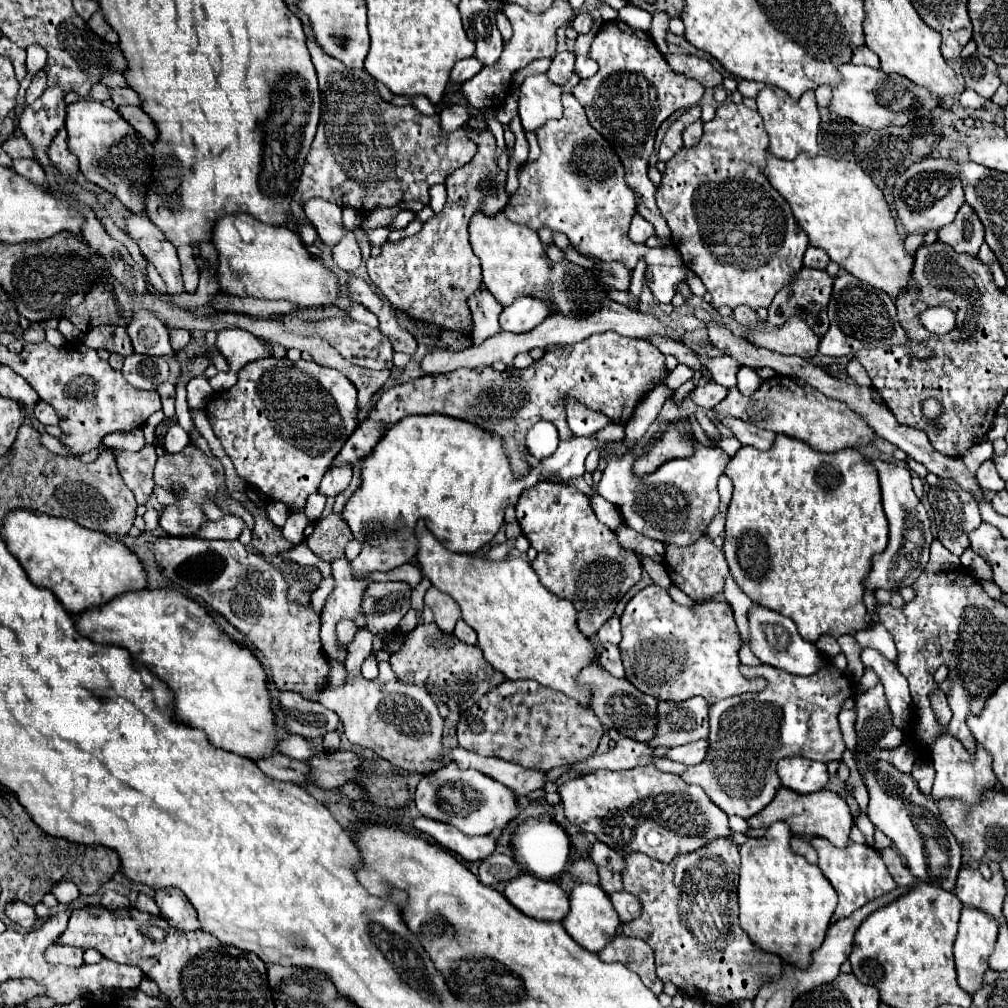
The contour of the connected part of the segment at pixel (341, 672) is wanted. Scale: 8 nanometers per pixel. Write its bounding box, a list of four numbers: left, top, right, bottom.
[327,659,347,687]

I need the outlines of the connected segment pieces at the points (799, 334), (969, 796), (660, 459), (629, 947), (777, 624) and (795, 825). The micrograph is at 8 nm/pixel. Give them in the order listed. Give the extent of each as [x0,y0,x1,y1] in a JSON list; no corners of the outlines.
[[749,319,821,359],[931,733,995,803],[635,421,693,475],[599,935,663,995],[749,605,825,677],[747,789,853,847]]

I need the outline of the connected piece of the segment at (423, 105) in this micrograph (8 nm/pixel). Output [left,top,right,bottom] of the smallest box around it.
[412,96,436,116]

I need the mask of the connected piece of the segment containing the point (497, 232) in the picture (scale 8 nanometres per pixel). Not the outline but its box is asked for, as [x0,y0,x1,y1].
[469,211,607,315]

